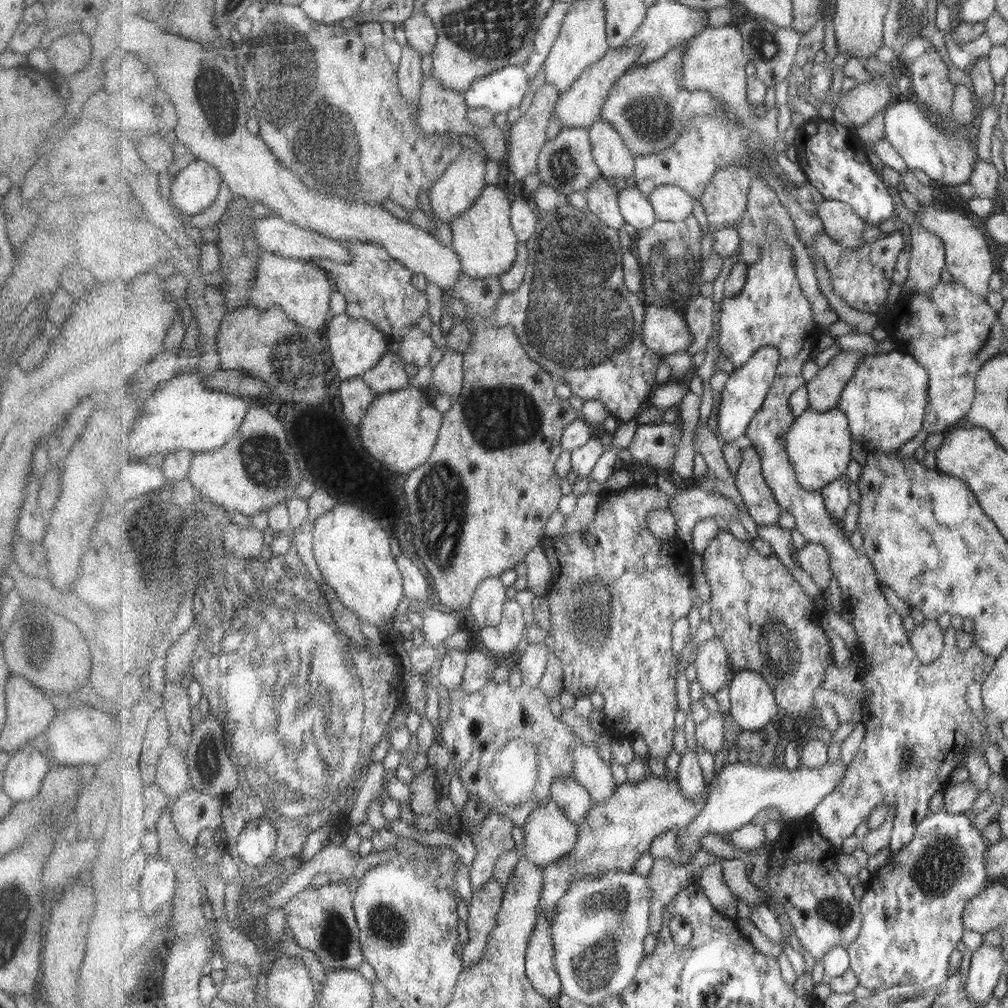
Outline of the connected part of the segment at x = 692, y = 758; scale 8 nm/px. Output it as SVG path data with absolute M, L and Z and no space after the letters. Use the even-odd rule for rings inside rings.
M687 750L683 754L677 769L677 778L687 798L695 798L695 800L701 798L701 794L707 788L707 780L703 776L703 768L697 760L695 751Z

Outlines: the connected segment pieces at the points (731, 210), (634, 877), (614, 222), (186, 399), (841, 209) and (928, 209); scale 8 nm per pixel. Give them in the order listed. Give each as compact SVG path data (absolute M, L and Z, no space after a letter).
M729 166L719 169L700 202L710 228L737 227L749 206L753 168Z
M611 871L610 873L603 874L599 878L593 878L593 876L583 876L571 884L571 888L567 890L558 902L558 910L555 916L551 916L549 921L551 921L551 935L554 939L554 948L556 955L556 968L559 977L562 981L562 993L568 995L571 999L579 1001L584 1005L597 1006L604 998L610 997L613 994L623 993L631 982L634 982L634 977L638 973L639 965L643 958L645 959L644 943L645 938L651 933L650 922L651 922L651 896L653 896L653 889L651 889L651 884L649 880L634 871Z
M605 177L599 178L583 194L587 198L589 211L603 222L617 230L625 226L626 218L619 204L620 191L613 182Z
M197 372L183 374L177 378L163 378L161 388L143 404L141 418L131 432L129 454L131 458L141 458L161 452L173 454L177 450L194 453L209 453L223 449L237 434L246 421L249 404L239 395L214 391L198 379Z
M826 199L817 208L816 214L823 219L825 230L831 238L843 246L859 249L866 244L863 236L870 224L846 202Z
M922 205L922 213L916 220L927 226L933 234L939 234L945 243L945 269L950 273L954 281L961 281L965 288L981 297L988 298L989 280L995 272L995 260L991 256L991 248L987 242L987 236L981 228L975 228L973 222L957 212L939 210L935 206Z

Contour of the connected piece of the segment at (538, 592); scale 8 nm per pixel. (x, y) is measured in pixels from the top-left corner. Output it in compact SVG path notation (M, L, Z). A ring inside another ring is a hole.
M542 546L534 548L526 559L526 578L529 589L535 596L546 597L553 582L553 565Z

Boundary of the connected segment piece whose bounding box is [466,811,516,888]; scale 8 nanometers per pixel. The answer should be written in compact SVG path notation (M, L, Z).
M492 811L485 825L466 829L473 839L476 855L470 867L471 887L481 888L494 879L495 867L503 852L515 847L511 836L516 824L511 818Z

